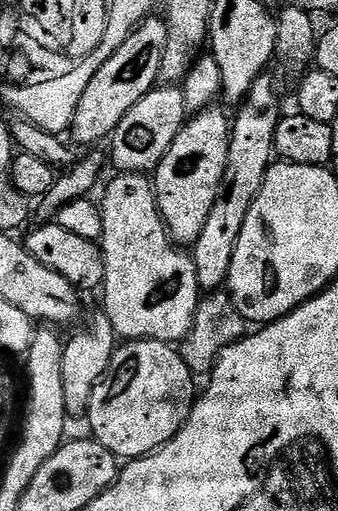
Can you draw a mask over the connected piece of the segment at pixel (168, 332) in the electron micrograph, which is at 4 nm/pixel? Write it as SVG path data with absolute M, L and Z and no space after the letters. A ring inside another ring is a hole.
M120 173L116 178L109 183L105 184L104 198L99 198L98 204L100 207L100 214L102 215L102 227L104 233L99 239L99 246L104 250L104 283L102 286L102 294L104 293L104 305L102 311L110 319L110 323L114 327L117 338L127 341L136 340L158 340L169 343L179 343L184 340L184 336L190 331L190 327L194 323L194 315L196 314L197 307L200 306L200 299L202 290L198 283L198 275L196 268L192 262L191 256L181 246L177 245L169 235L167 227L164 226L164 220L158 209L156 202L156 187L155 184L143 173Z

